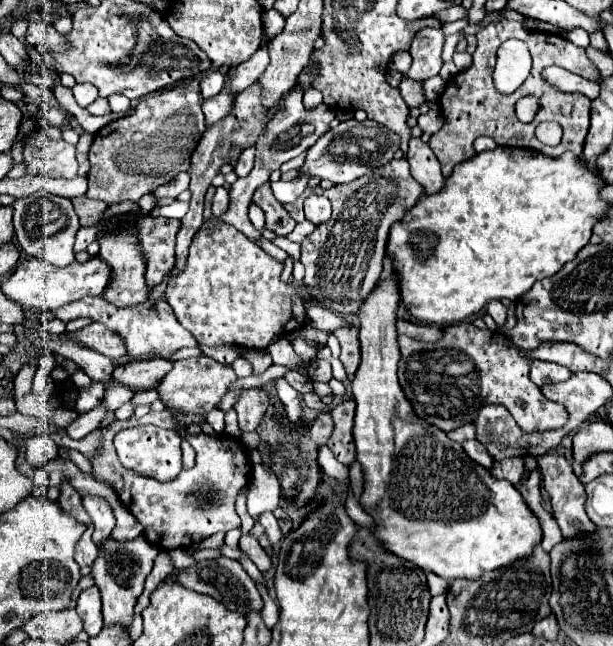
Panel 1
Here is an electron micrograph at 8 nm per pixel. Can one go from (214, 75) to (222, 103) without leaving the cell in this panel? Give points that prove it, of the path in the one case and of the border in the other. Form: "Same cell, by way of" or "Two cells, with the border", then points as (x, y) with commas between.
Two cells, with the border (204, 99), (214, 98), (217, 94), (220, 94), (221, 90), (223, 89), (224, 83), (227, 82)

